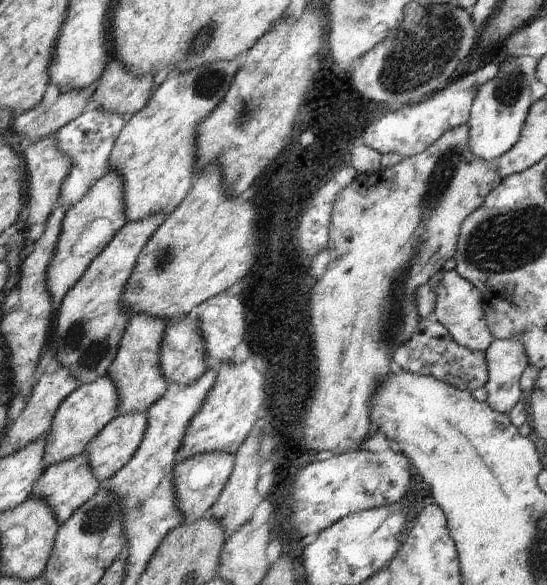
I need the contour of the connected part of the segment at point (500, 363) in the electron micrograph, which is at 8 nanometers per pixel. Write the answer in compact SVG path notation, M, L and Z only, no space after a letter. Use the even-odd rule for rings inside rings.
M494 339L485 357L489 374L486 402L495 411L508 415L522 398L520 376L529 366L529 358L520 340L504 339Z

